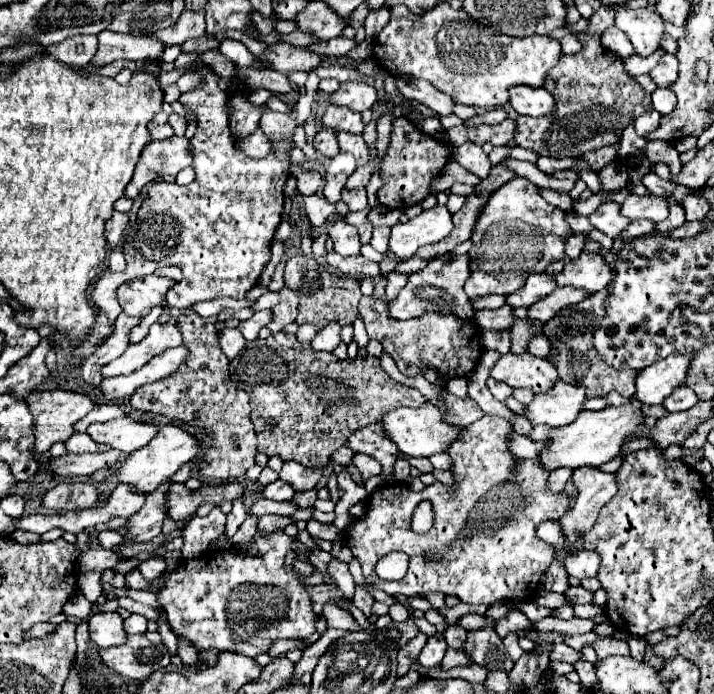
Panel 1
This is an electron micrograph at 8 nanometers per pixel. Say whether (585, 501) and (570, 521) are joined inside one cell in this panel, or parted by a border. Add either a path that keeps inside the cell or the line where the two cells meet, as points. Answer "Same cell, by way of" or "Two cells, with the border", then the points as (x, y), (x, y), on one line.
Same cell, by way of (580, 511)

